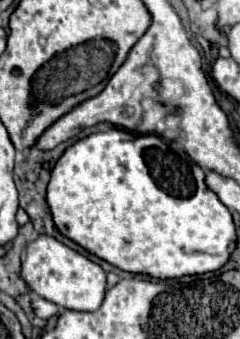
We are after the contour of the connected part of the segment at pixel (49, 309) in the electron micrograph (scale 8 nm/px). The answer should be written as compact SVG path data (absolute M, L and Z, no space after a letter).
M33 296L33 298L31 298L31 306L33 306L35 314L37 314L39 318L43 318L43 320L47 320L47 318L51 318L51 316L57 314L57 306L55 306L53 302L41 298L41 296Z

